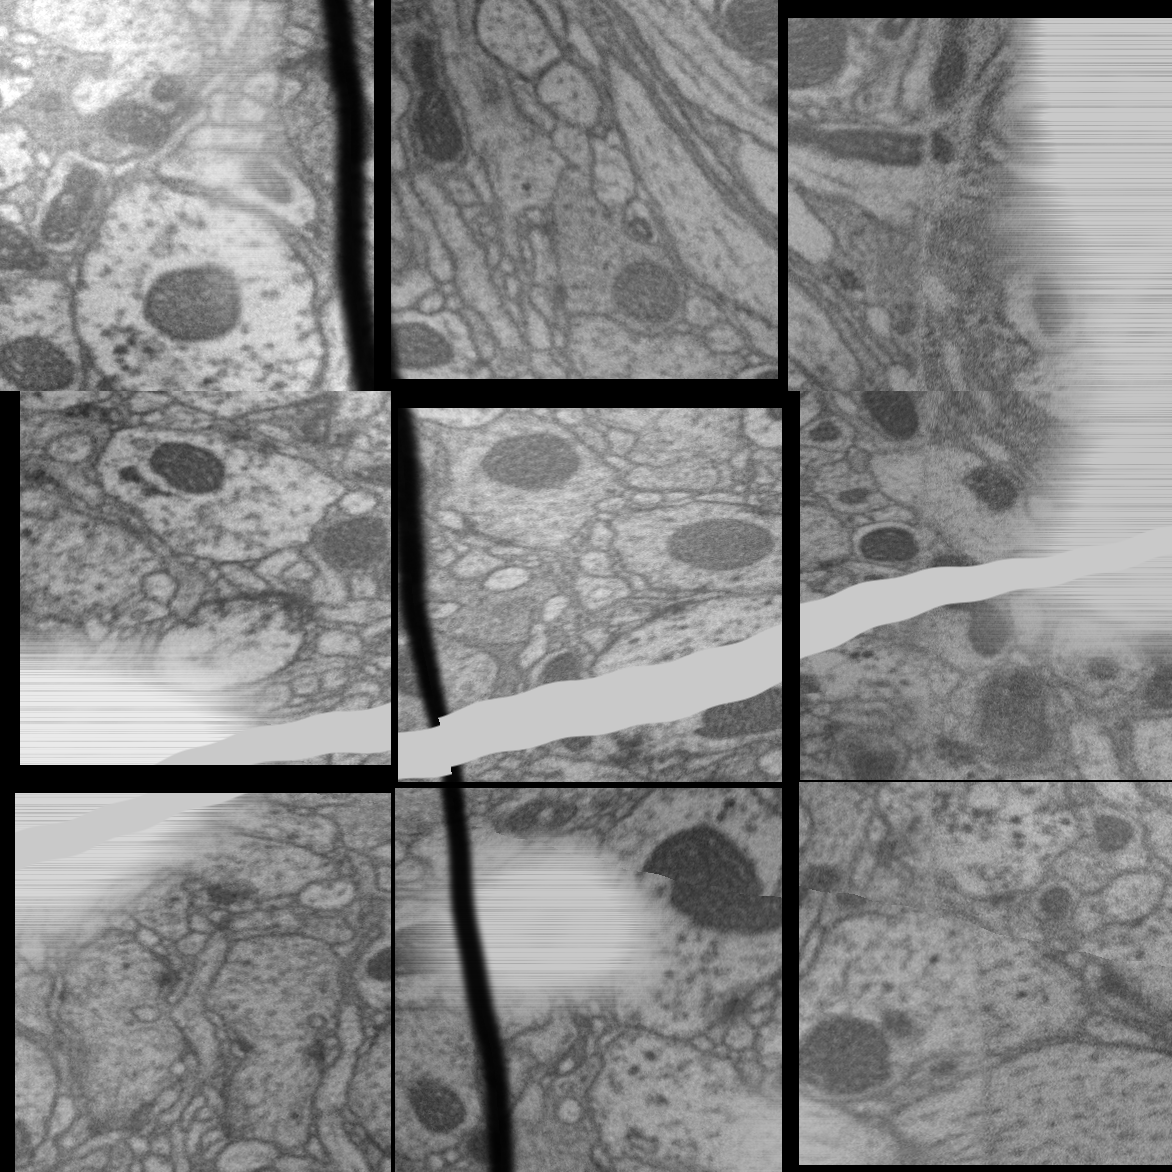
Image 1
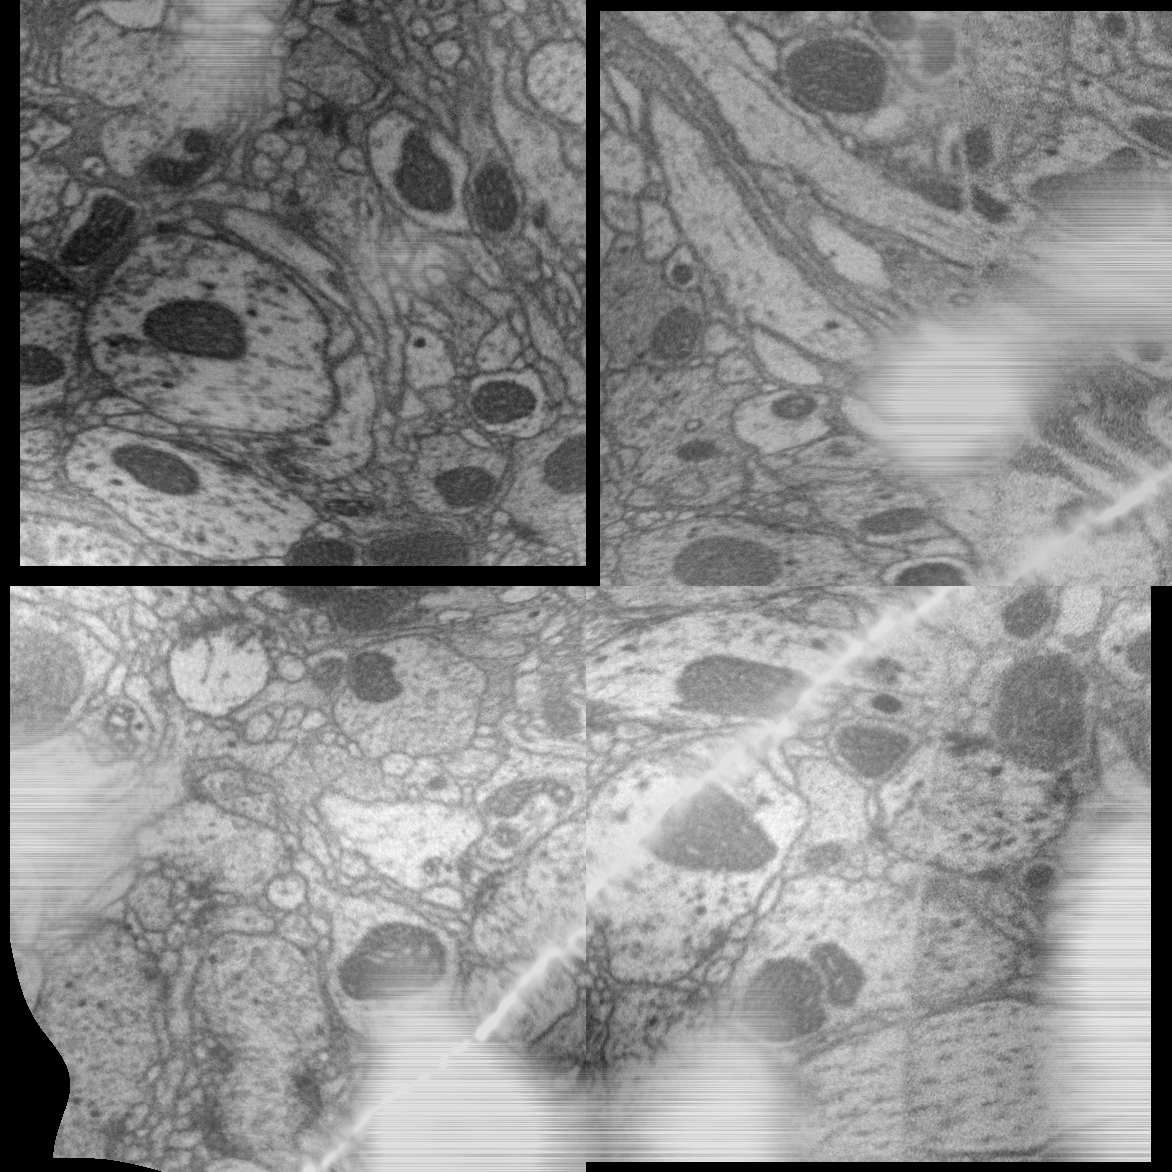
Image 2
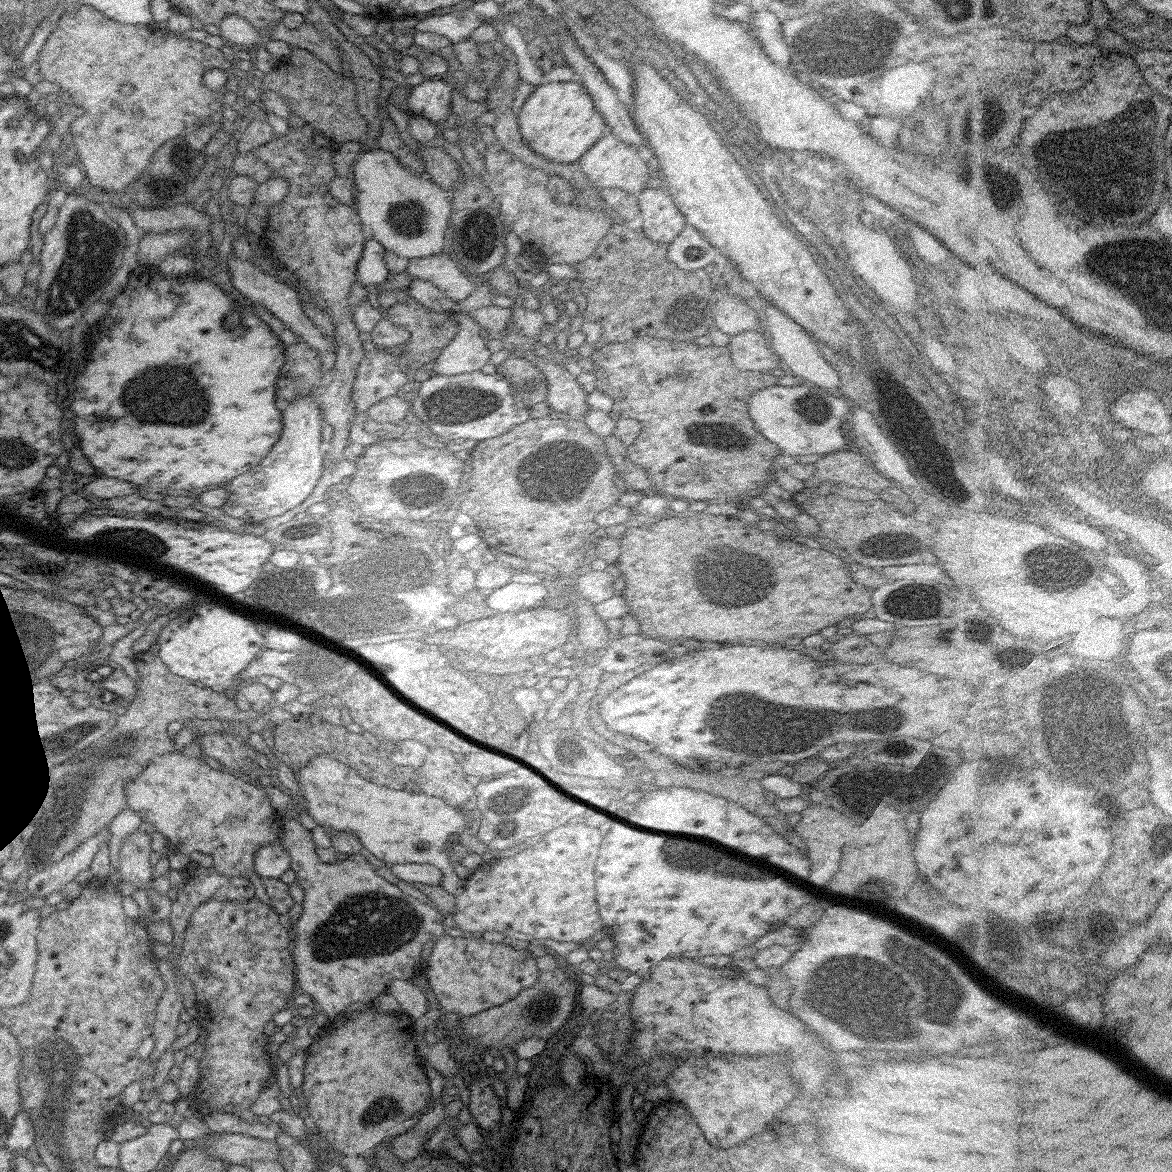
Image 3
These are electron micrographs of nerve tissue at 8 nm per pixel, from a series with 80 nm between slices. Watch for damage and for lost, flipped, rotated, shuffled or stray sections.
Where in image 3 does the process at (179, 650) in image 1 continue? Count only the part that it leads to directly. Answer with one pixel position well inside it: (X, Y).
(208, 645)

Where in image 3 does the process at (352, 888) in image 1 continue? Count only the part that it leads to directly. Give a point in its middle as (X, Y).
(272, 861)

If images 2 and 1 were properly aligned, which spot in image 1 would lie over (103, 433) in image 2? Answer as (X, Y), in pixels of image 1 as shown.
(148, 433)

